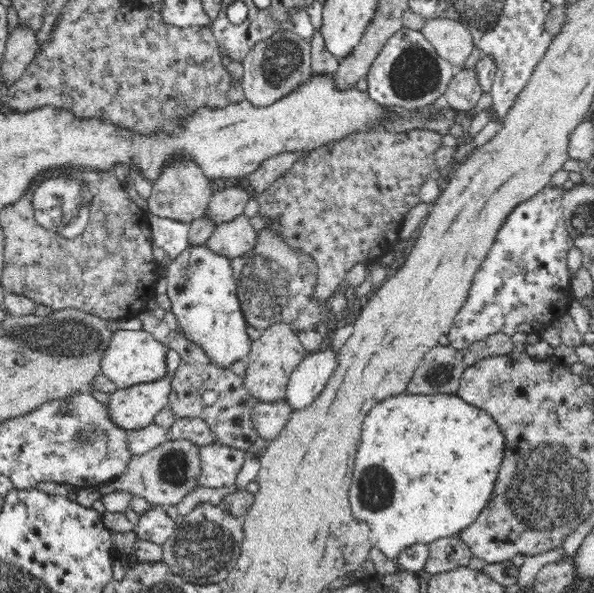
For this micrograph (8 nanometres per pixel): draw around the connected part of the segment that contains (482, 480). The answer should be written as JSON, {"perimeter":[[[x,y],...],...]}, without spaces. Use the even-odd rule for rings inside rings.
{"perimeter":[[[405,392],[377,402],[367,413],[362,430],[349,504],[355,521],[368,526],[371,545],[381,550],[388,560],[397,560],[403,550],[415,544],[429,545],[458,535],[487,506],[503,462],[505,437],[493,417],[483,409],[467,404],[456,394]]]}

